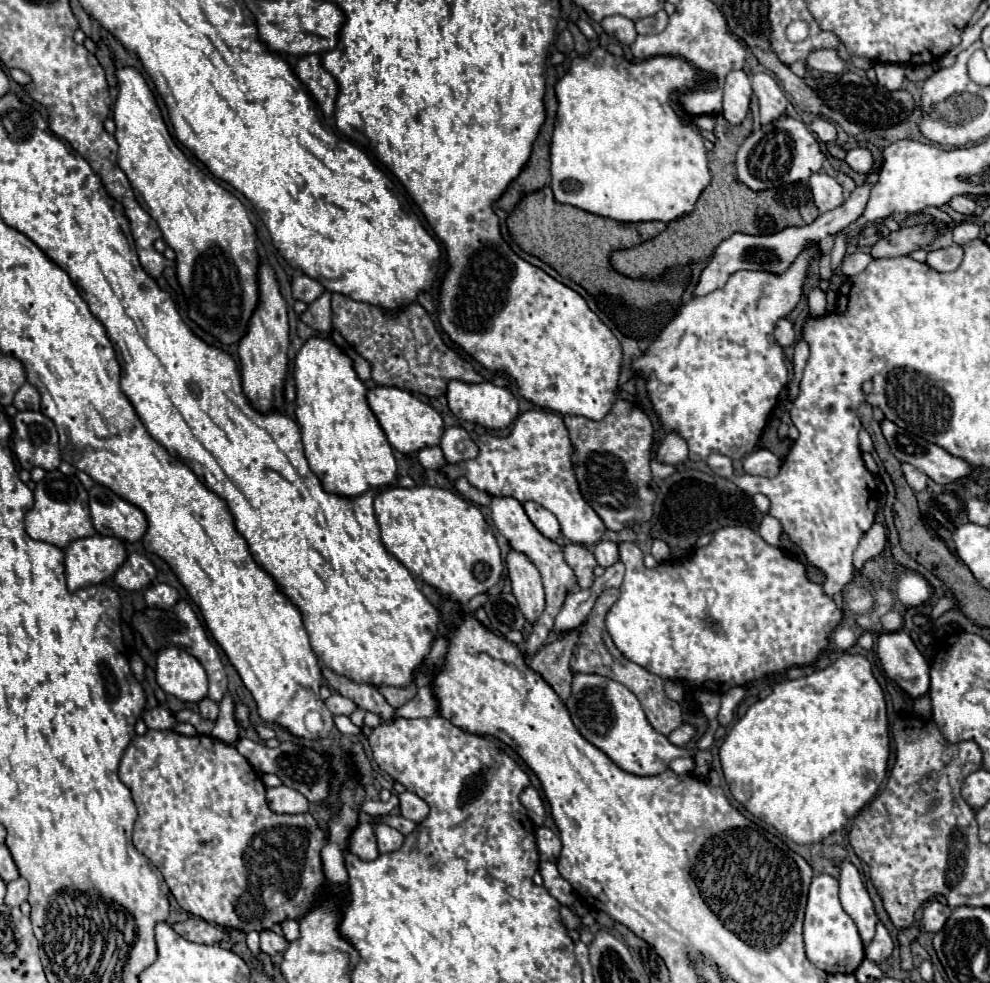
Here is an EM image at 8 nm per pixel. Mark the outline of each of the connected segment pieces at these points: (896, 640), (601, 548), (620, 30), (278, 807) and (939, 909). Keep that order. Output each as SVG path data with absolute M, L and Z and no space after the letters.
M903 629L879 635L877 655L885 673L911 697L929 691L929 665Z
M601 541L601 543L597 543L597 547L595 547L595 559L597 559L597 563L601 565L601 567L611 567L611 565L615 565L617 561L619 561L619 551L617 551L617 545L615 543L611 543L611 541Z
M611 15L611 17L605 17L601 21L601 27L605 29L605 33L613 39L617 39L621 45L631 45L637 37L637 31L633 27L633 21L623 17L623 15Z
M287 785L267 789L267 803L275 813L305 813L309 807L309 801Z
M937 901L927 903L925 913L923 913L923 929L927 933L937 933L945 925L949 915L951 915L951 909L947 905L941 905Z

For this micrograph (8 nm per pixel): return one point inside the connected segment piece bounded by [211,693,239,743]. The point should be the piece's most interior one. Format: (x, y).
(225, 729)

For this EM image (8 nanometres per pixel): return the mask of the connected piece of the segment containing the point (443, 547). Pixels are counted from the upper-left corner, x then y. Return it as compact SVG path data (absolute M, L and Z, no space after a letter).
M389 487L375 497L375 515L385 549L413 575L467 605L471 597L491 589L501 573L503 559L495 535L481 511L461 495L441 487Z

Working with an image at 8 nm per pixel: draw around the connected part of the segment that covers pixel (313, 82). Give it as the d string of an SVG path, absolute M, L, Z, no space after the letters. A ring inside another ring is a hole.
M315 53L299 57L295 73L317 99L323 115L333 115L339 87L337 87L337 81L333 79L333 75L329 71L325 71L325 67L321 65L321 57Z

